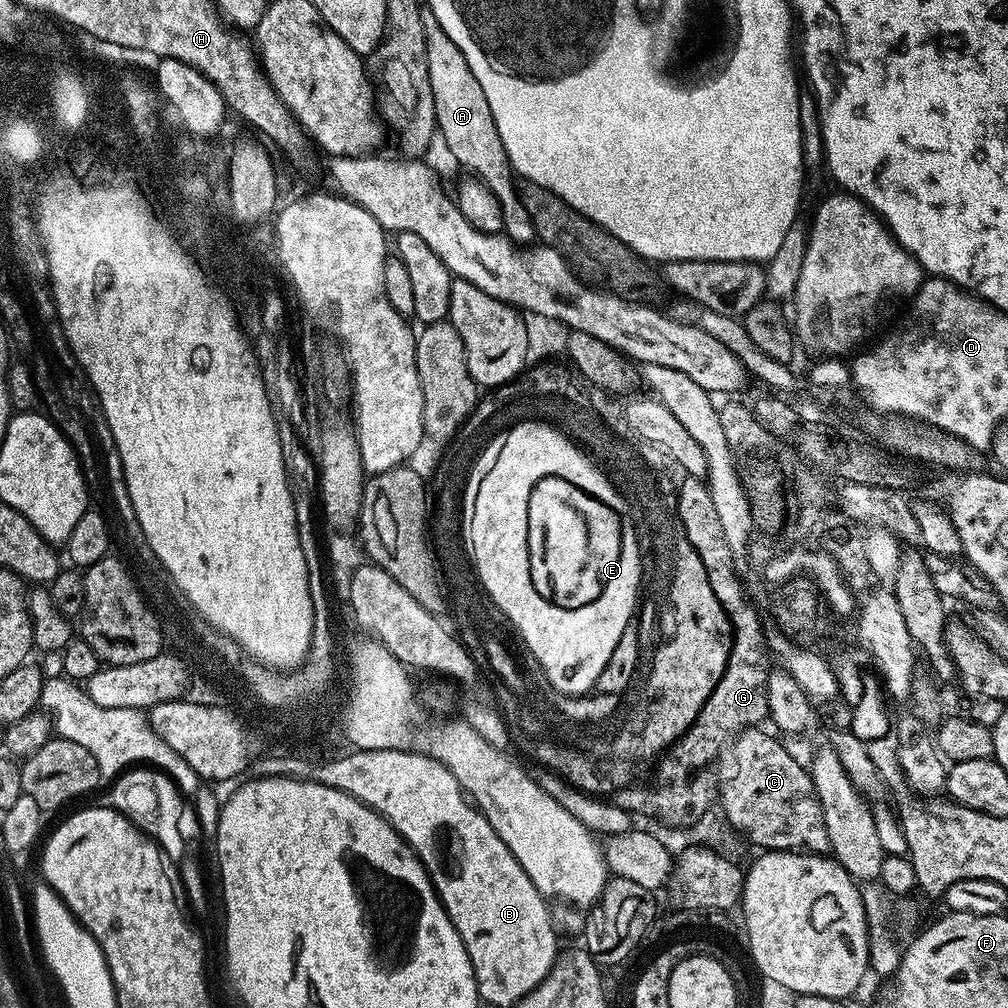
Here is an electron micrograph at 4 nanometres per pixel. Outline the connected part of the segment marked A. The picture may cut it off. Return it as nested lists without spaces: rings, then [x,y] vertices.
[[[426,6],[420,10],[424,37],[427,42],[427,69],[430,71],[431,93],[434,94],[436,128],[449,152],[464,166],[474,171],[479,179],[499,200],[499,208],[503,216],[503,233],[516,244],[528,244],[535,239],[533,222],[522,206],[518,188],[514,186],[514,170],[508,160],[505,147],[502,146],[490,114],[489,103],[486,102],[482,88],[478,86],[461,51],[438,26],[434,12]]]

